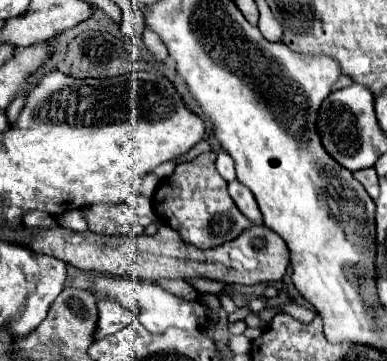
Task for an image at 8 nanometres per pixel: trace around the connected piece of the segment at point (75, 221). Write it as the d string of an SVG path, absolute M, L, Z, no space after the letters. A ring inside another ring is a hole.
M67 212L67 216L61 216L57 222L59 222L59 226L63 226L71 232L85 232L87 230L87 220L81 212L73 212L73 216L71 216L71 212Z

